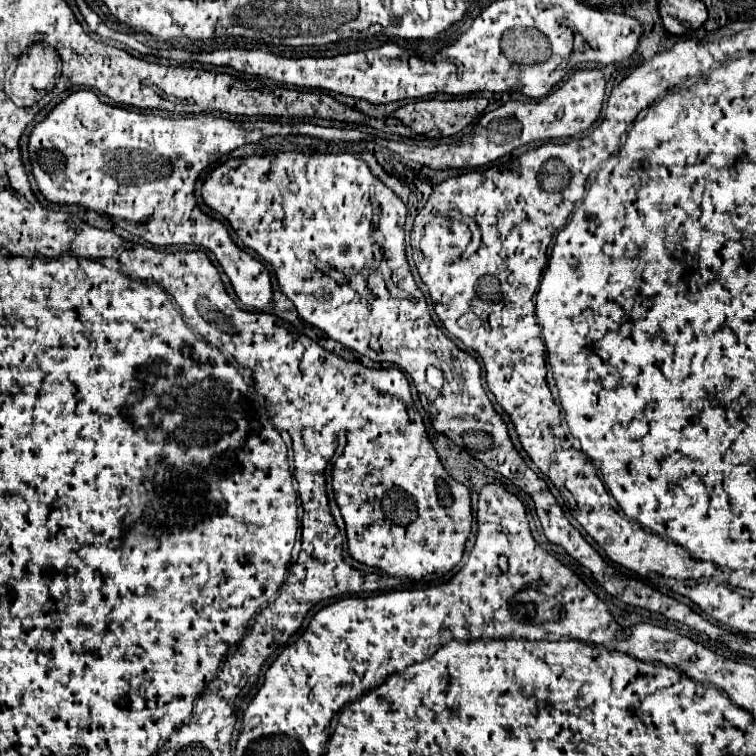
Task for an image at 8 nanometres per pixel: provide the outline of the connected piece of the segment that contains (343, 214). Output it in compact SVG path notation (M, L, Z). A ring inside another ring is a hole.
M272 153L228 159L206 177L202 197L208 207L228 219L246 247L254 249L272 265L280 291L294 303L302 319L360 355L380 363L394 363L402 373L412 377L422 407L430 413L432 427L458 447L466 449L488 469L504 475L526 491L534 499L548 541L564 547L576 561L588 567L594 579L610 595L622 603L686 623L696 631L708 633L710 639L720 639L724 635L722 627L706 621L678 599L672 599L638 579L620 577L616 569L586 543L580 531L570 525L546 481L540 479L514 449L506 423L494 411L482 387L478 361L430 321L426 299L406 261L406 205L370 173L362 159L350 153ZM328 267L334 267L344 275L362 273L374 299L366 299L354 291L348 281L334 279L334 275L328 273ZM428 365L434 365L444 373L442 389L432 389L426 383Z

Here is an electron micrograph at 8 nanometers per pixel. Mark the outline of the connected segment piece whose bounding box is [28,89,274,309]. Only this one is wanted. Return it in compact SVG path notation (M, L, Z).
M82 89L78 93L68 95L62 103L58 103L50 115L40 121L32 135L30 135L30 163L32 173L36 177L36 183L42 191L42 195L48 201L58 203L76 203L84 205L88 209L98 211L106 217L120 217L128 219L130 233L142 237L144 241L156 245L156 247L168 247L168 245L198 245L204 249L210 249L224 273L228 275L238 299L242 305L250 309L262 309L272 299L272 283L268 269L248 255L246 251L238 249L224 223L204 213L196 201L194 187L200 175L222 155L242 147L244 143L256 143L262 137L272 135L270 127L272 121L232 121L224 119L214 113L200 113L198 117L180 117L170 119L154 113L136 113L122 107L114 107L108 103L102 103L92 91Z

